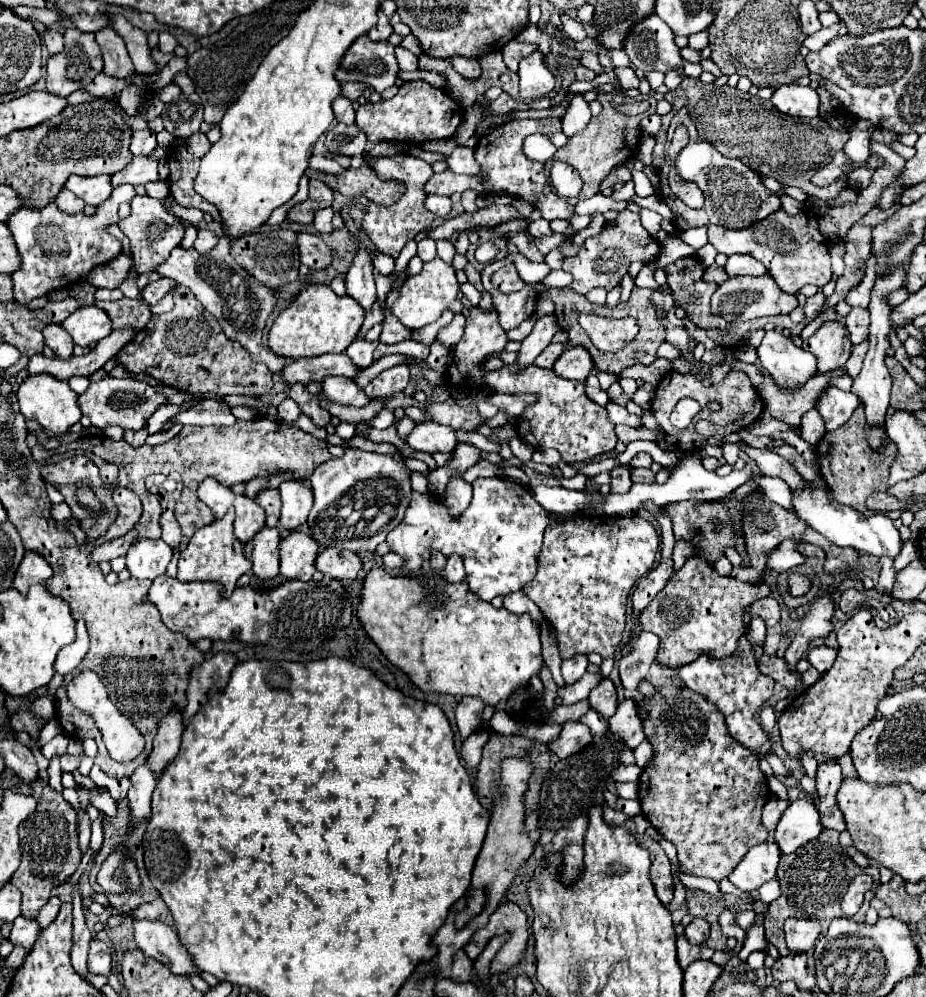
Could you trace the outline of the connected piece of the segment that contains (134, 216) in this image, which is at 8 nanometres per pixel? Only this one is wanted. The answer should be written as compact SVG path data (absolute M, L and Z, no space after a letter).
M135 195L131 201L131 215L127 219L119 221L119 229L129 237L131 241L131 251L133 251L133 265L139 273L149 273L151 269L155 269L159 263L163 263L171 249L175 245L181 243L183 239L183 221L179 217L173 217L171 213L167 213L167 209L163 207L161 201L151 199L147 195L139 197Z

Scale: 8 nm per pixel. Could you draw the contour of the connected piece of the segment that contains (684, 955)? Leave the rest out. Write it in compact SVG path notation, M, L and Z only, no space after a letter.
M683 935L677 937L677 963L681 969L687 969L697 959L711 959L711 955L713 955L713 951L707 945L703 945L703 947L691 945L685 941Z

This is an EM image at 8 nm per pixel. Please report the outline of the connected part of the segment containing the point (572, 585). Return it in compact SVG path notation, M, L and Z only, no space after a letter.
M555 517L543 535L537 575L523 593L541 609L555 629L561 659L577 653L599 653L613 657L625 629L625 607L631 587L653 567L657 555L657 531L639 517Z

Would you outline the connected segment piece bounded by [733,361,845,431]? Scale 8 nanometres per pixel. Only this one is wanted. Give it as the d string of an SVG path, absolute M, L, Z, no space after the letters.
M737 361L733 365L733 369L747 371L747 375L751 377L751 381L755 385L761 383L763 385L761 397L763 397L763 403L765 403L765 411L771 417L789 423L791 427L795 427L795 431L799 431L801 415L809 409L815 409L815 401L819 401L819 393L823 393L823 389L831 387L831 379L841 377L845 373L845 369L835 369L833 373L819 373L813 379L809 379L801 389L783 391L771 381L769 375L761 375L755 369L755 365L747 365L743 361Z

